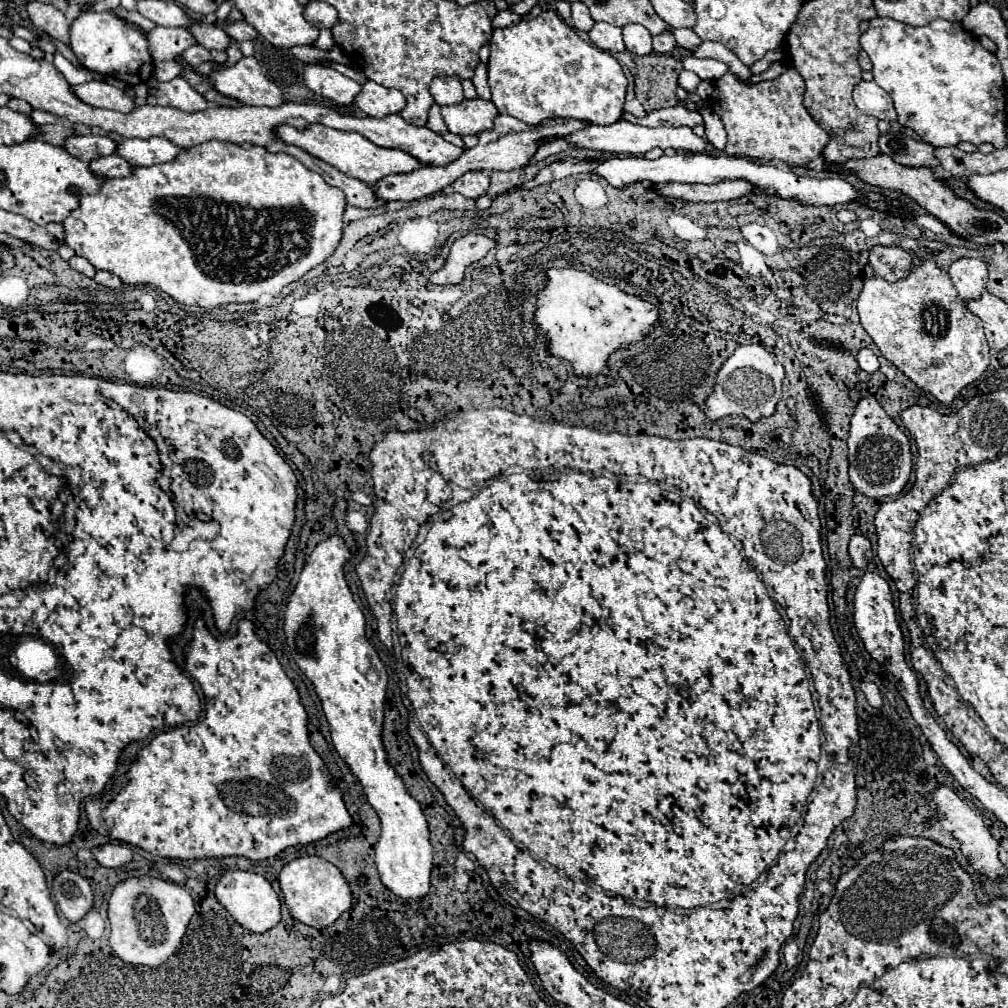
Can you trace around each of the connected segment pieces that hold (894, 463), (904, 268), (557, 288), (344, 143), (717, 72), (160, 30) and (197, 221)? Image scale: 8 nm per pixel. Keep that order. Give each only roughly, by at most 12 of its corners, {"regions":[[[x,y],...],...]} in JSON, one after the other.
{"regions":[[[875,397],[851,417],[849,479],[871,499],[897,497],[909,437]],[[873,247],[869,263],[885,281],[899,281],[915,267],[901,247]],[[549,269],[535,321],[577,375],[653,331],[657,309]],[[277,125],[279,141],[367,185],[423,167],[355,131]],[[693,55],[683,61],[685,69],[703,81],[717,81],[729,71],[717,59]],[[157,25],[149,33],[155,61],[175,59],[195,37],[187,29]],[[207,141],[105,179],[65,245],[177,303],[327,261],[343,191]]]}

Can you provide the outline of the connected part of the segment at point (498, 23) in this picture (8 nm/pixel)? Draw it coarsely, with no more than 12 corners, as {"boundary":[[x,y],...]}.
{"boundary":[[511,9],[501,10],[493,18],[494,29],[519,23],[522,16]]}

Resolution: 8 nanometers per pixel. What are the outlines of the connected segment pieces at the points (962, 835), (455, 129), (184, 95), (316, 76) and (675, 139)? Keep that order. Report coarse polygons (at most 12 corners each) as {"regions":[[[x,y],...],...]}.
{"regions":[[[949,787],[927,795],[975,871],[1005,877],[983,817]],[[483,99],[441,107],[455,135],[493,129],[497,107]],[[181,75],[147,85],[157,89],[163,107],[185,113],[203,111],[209,103]],[[325,65],[305,67],[305,85],[339,105],[355,103],[361,85]],[[625,119],[563,139],[577,149],[637,155],[653,147],[711,151],[689,127],[643,127]]]}

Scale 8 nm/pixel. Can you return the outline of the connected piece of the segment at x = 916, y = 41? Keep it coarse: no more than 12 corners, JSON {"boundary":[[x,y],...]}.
{"boundary":[[875,17],[875,83],[933,147],[1005,147],[997,57],[961,23]]}

